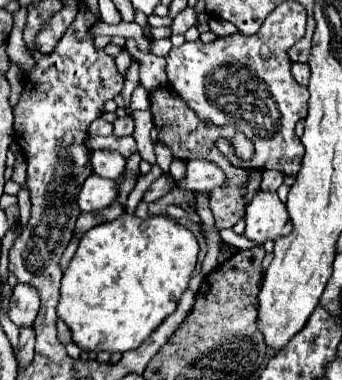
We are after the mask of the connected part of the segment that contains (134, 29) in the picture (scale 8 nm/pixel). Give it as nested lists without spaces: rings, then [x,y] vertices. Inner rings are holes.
[[[100,21],[91,28],[90,32],[94,37],[97,35],[104,35],[121,36],[125,39],[134,38],[142,52],[146,54],[150,53],[149,46],[151,41],[145,37],[143,28],[135,22],[120,22],[118,25],[109,25]]]

